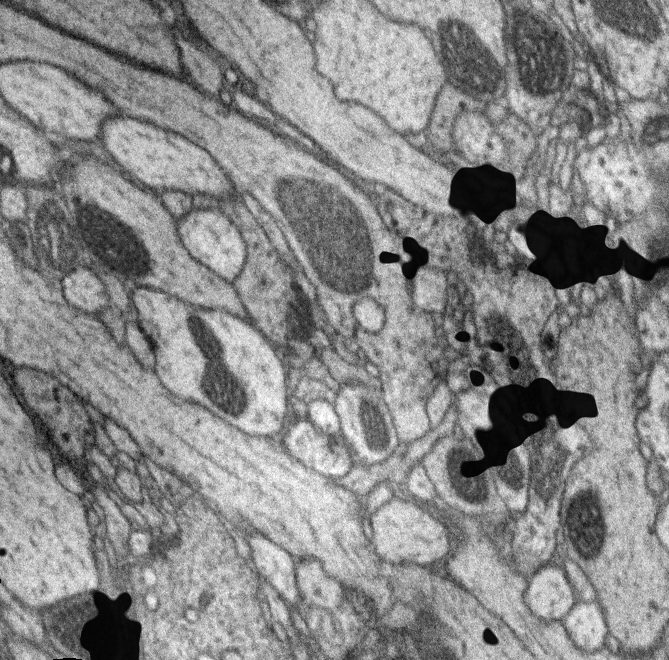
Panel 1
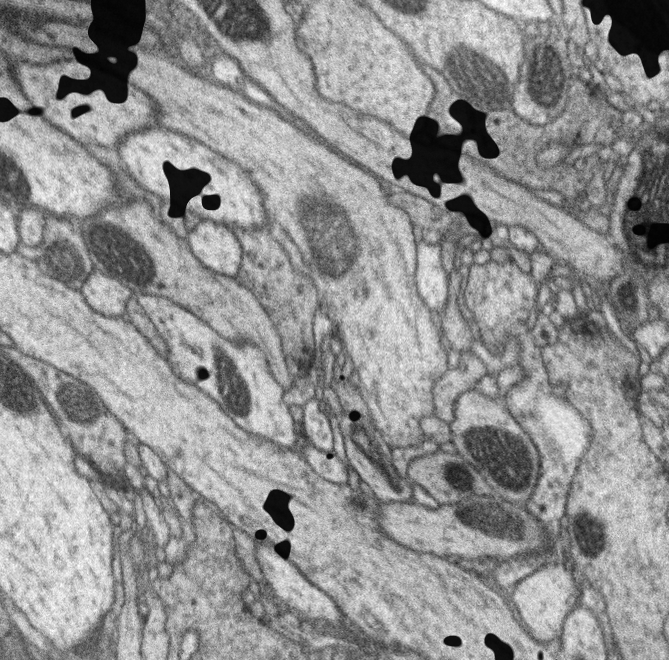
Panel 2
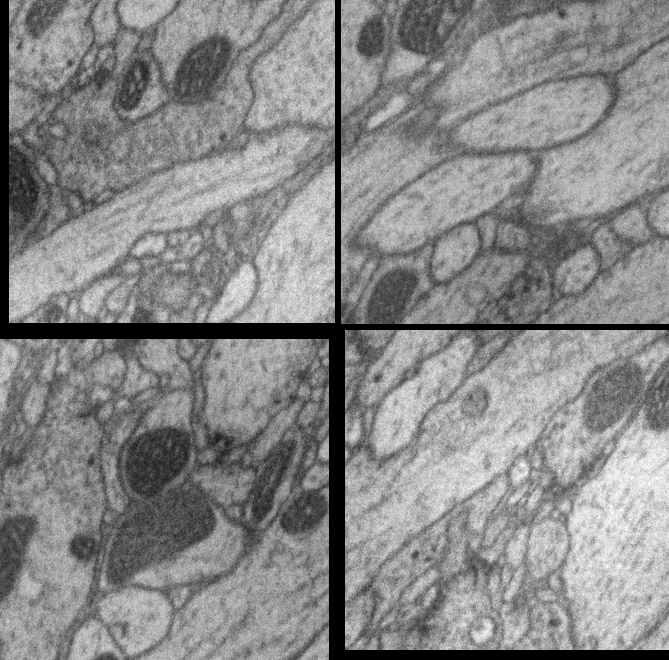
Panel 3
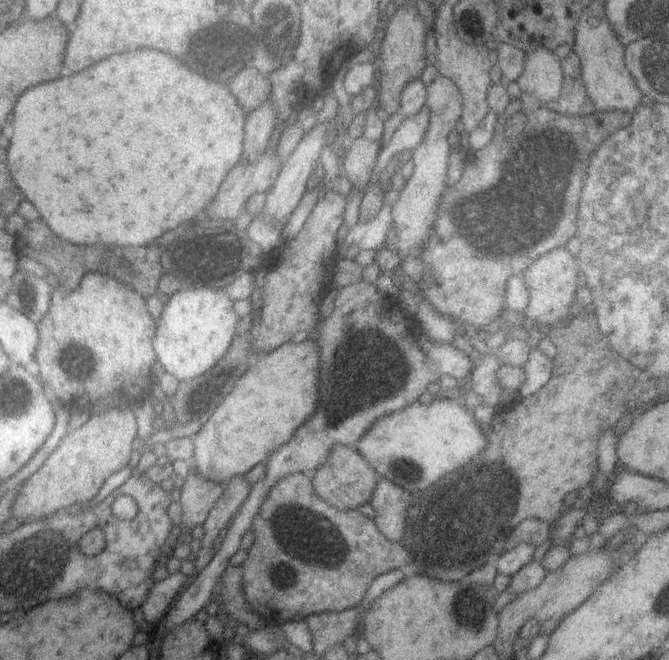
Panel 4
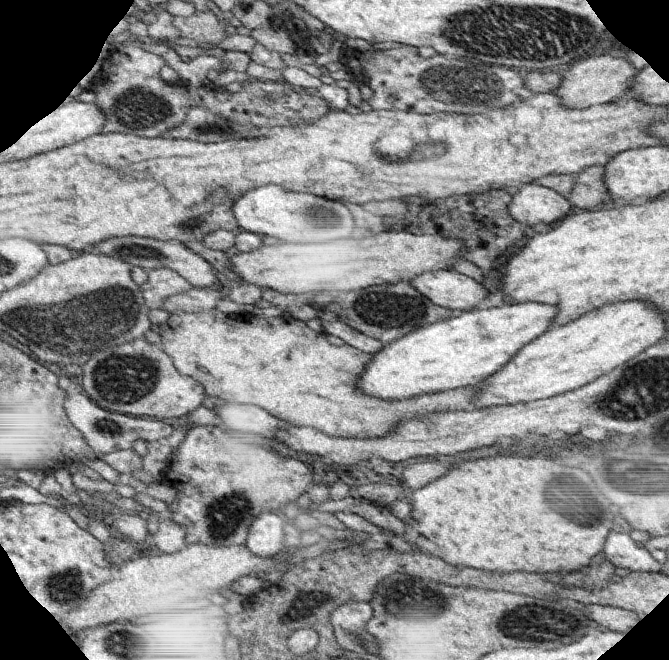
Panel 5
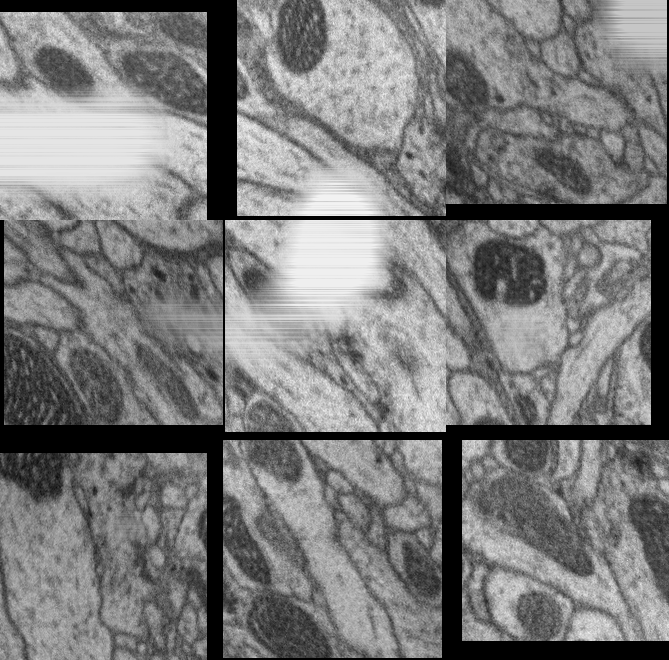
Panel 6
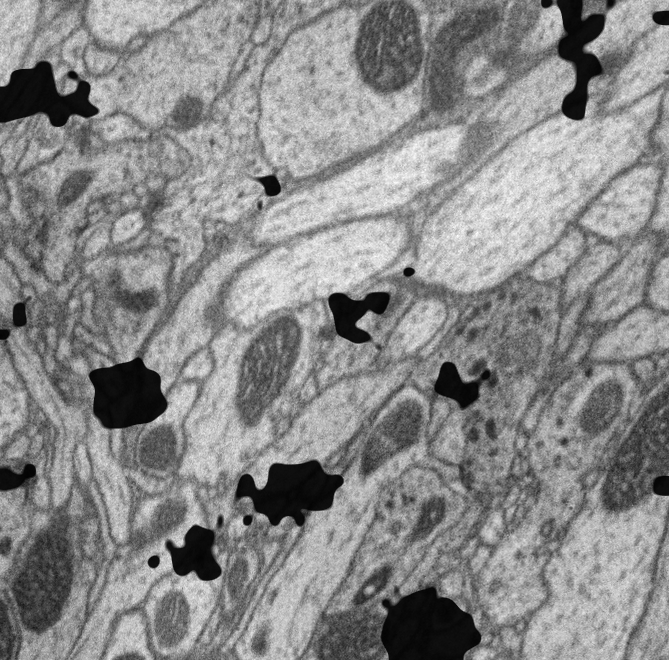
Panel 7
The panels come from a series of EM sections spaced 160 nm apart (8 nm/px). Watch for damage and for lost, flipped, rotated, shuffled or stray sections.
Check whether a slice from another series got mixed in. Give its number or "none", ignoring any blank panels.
4

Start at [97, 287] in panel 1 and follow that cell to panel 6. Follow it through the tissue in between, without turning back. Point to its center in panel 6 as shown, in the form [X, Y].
[121, 249]

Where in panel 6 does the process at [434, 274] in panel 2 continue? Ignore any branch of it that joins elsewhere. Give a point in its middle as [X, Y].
[449, 347]

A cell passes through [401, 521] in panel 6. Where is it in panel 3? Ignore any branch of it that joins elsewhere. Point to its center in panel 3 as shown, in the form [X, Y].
[226, 485]

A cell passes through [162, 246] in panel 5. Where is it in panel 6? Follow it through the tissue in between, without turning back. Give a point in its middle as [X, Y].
[429, 584]

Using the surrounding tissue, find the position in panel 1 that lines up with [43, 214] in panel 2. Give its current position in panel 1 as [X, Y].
[37, 202]

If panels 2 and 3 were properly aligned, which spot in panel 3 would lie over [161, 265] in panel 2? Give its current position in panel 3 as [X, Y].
[519, 253]

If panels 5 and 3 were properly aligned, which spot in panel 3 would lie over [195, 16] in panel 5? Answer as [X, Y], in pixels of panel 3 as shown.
[473, 638]

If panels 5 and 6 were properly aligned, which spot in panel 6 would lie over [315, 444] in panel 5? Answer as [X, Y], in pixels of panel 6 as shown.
[425, 252]

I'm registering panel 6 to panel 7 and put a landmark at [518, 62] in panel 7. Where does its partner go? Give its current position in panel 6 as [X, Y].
[146, 73]

